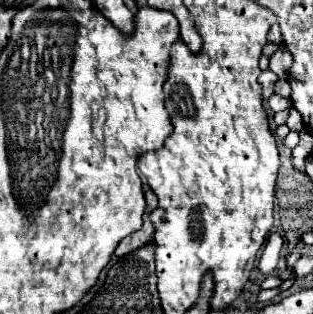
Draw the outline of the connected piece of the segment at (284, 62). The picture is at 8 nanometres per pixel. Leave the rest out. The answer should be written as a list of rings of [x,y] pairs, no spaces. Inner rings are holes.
[[[279,46],[279,50],[271,56],[269,68],[271,68],[279,78],[285,78],[287,72],[289,72],[289,68],[291,68],[291,62],[293,62],[293,58],[291,58],[289,50],[285,50],[283,46]]]

